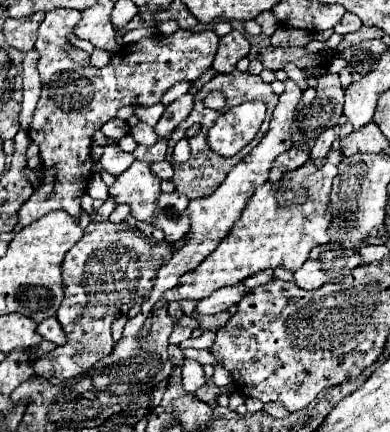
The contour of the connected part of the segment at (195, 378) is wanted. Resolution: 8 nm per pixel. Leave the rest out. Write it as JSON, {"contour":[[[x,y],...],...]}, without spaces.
{"contour":[[[186,359],[184,365],[182,365],[182,377],[184,377],[184,389],[194,393],[198,387],[202,387],[206,383],[206,375],[204,375],[204,369],[200,363],[192,361],[192,359]]]}

